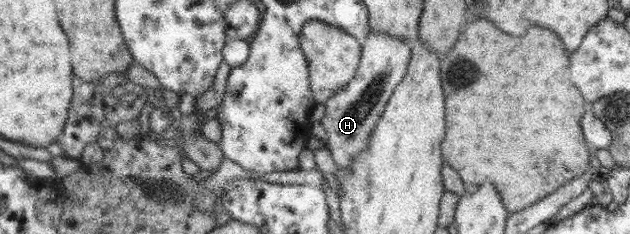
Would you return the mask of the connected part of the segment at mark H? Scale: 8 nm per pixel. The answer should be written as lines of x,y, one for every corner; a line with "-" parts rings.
372,31
362,40
361,59
354,75
344,88
325,102
321,123
328,136
326,148
340,169
351,169
353,158
367,149
369,136
379,121
386,103
398,83
406,76
411,57
411,44
396,37

